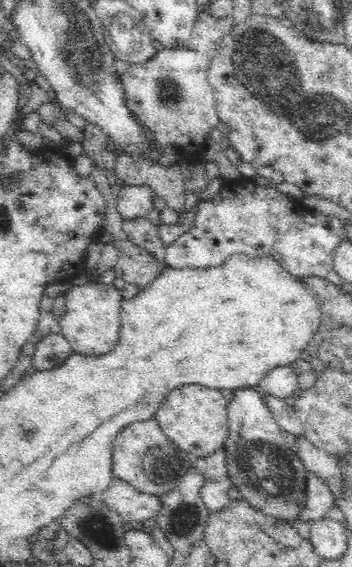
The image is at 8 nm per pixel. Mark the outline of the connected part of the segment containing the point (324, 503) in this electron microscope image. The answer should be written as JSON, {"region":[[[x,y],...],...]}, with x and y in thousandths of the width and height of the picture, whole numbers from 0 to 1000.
{"region":[[[872,841],[866,871],[866,885],[847,903],[855,919],[912,917],[955,892],[938,864],[901,843]]]}

